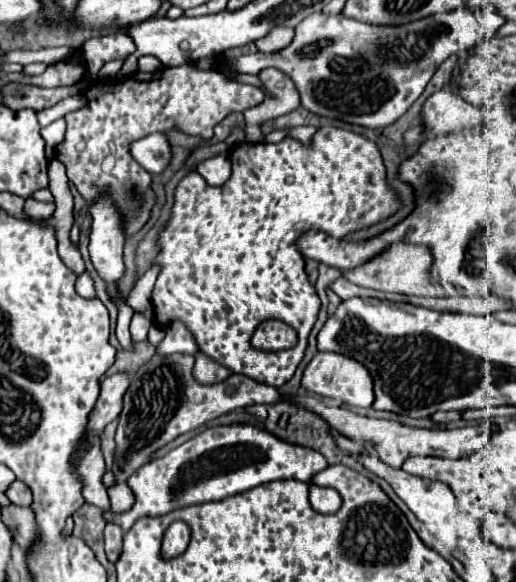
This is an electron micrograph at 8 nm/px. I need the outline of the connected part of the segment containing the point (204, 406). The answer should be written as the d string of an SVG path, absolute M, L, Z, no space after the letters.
M174 353L168 357L154 355L146 365L142 365L136 371L124 395L124 409L120 413L120 421L116 429L116 455L112 465L116 483L108 487L112 513L124 513L132 509L136 497L128 487L126 479L134 471L138 471L140 465L152 461L154 451L162 449L166 443L172 443L178 435L194 431L200 425L224 413L230 413L238 407L248 407L256 403L276 403L284 399L276 387L258 383L246 375L232 375L216 385L200 385L192 379L192 367L194 367L194 355Z

